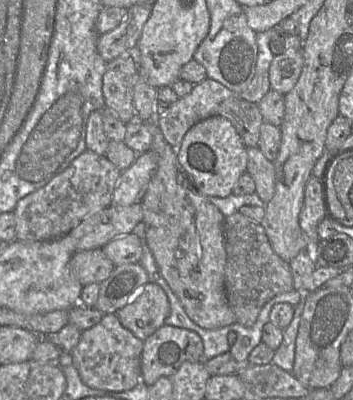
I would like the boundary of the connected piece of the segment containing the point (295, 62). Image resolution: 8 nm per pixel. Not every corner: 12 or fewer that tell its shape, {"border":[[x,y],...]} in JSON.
{"border":[[301,49],[274,56],[270,87],[287,94],[297,83],[304,58]]}

